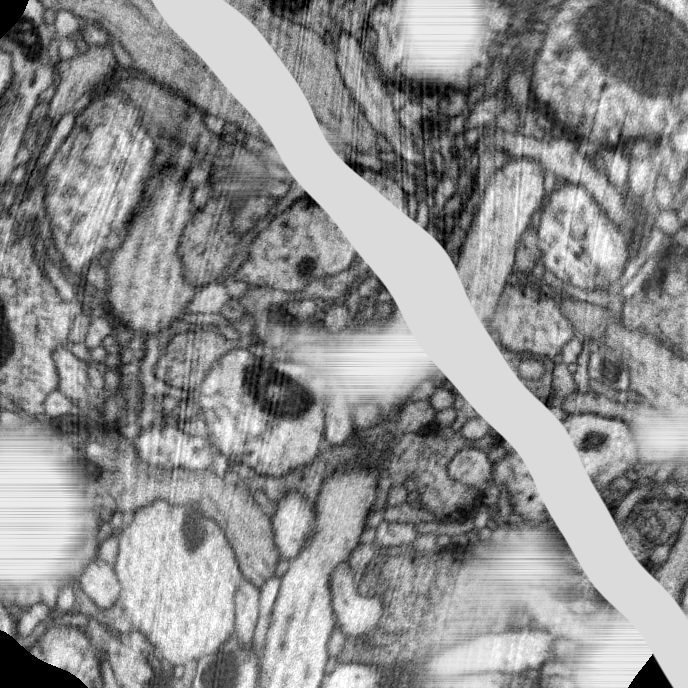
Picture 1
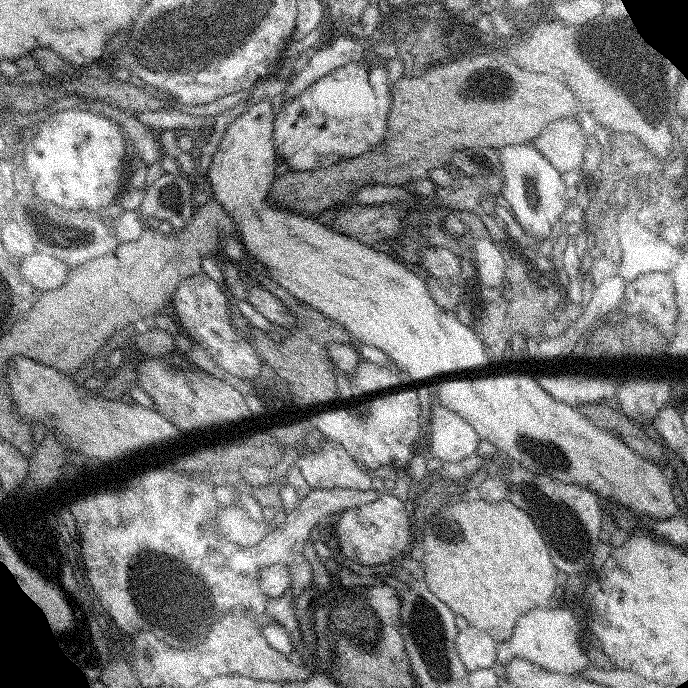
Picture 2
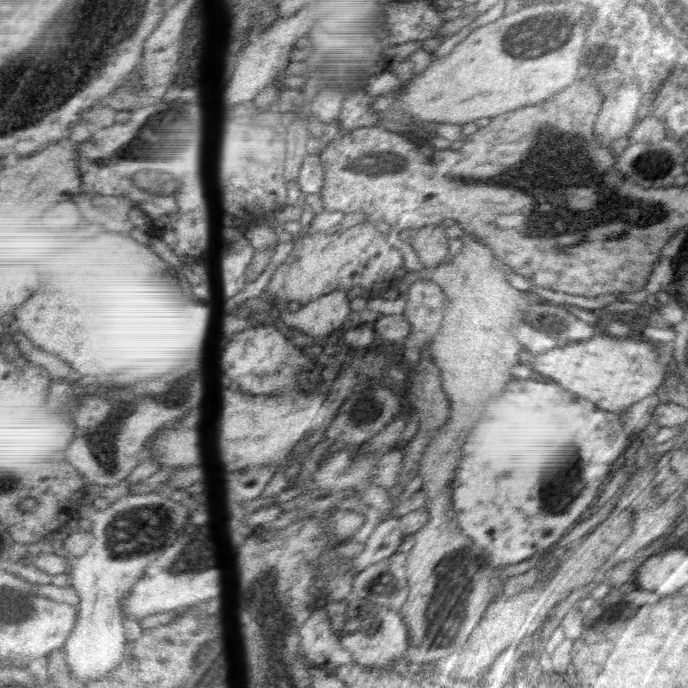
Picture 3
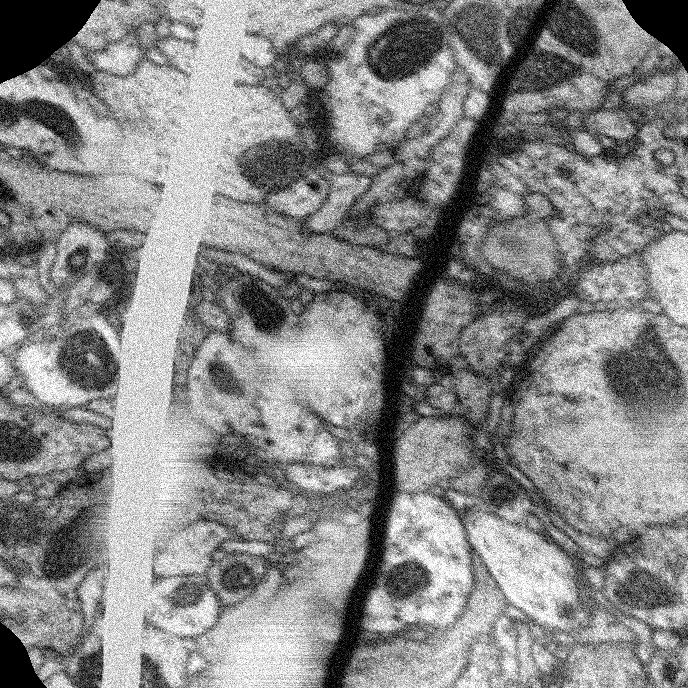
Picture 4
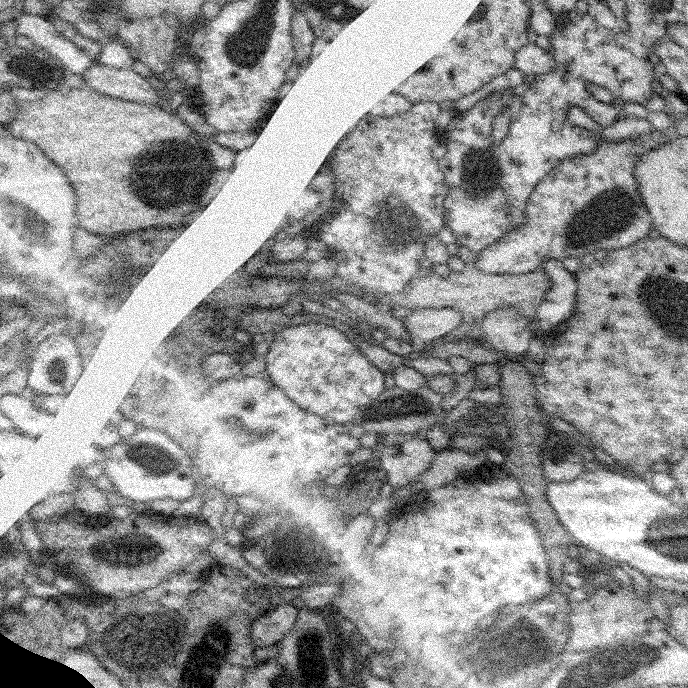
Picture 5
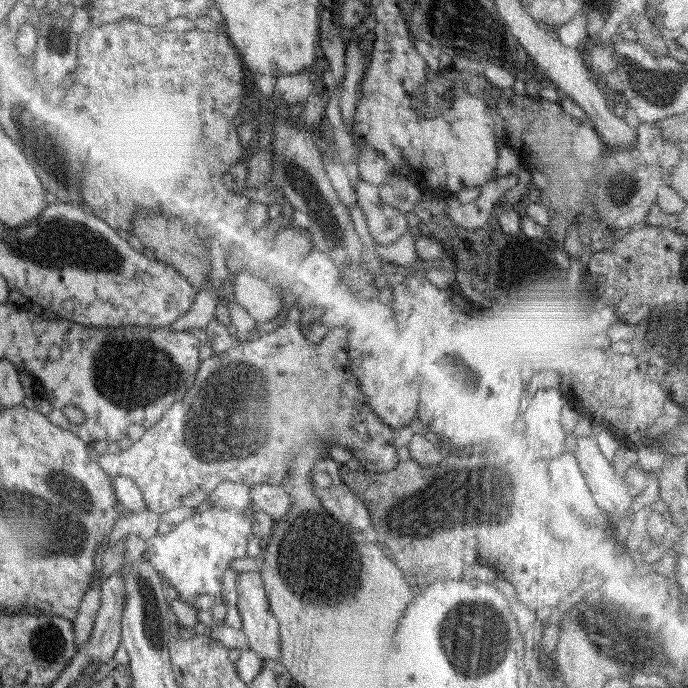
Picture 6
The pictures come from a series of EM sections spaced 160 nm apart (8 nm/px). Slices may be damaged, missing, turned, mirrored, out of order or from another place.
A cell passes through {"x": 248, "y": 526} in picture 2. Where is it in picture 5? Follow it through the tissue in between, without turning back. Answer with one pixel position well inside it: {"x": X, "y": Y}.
{"x": 529, "y": 59}

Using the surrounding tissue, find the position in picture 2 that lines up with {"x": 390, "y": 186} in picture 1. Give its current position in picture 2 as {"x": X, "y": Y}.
{"x": 185, "y": 285}

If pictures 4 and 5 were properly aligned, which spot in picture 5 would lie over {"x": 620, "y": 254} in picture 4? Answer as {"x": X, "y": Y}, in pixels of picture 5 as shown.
{"x": 573, "y": 188}

